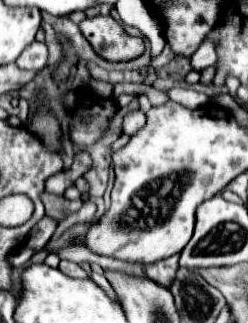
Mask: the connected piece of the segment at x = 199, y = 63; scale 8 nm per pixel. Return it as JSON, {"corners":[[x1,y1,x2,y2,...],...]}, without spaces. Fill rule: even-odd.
{"corners":[[206,38,200,48,190,56,190,64,192,64,192,70,202,70,202,68,208,68,208,66,214,66,216,62,216,50,214,50,214,44]]}

